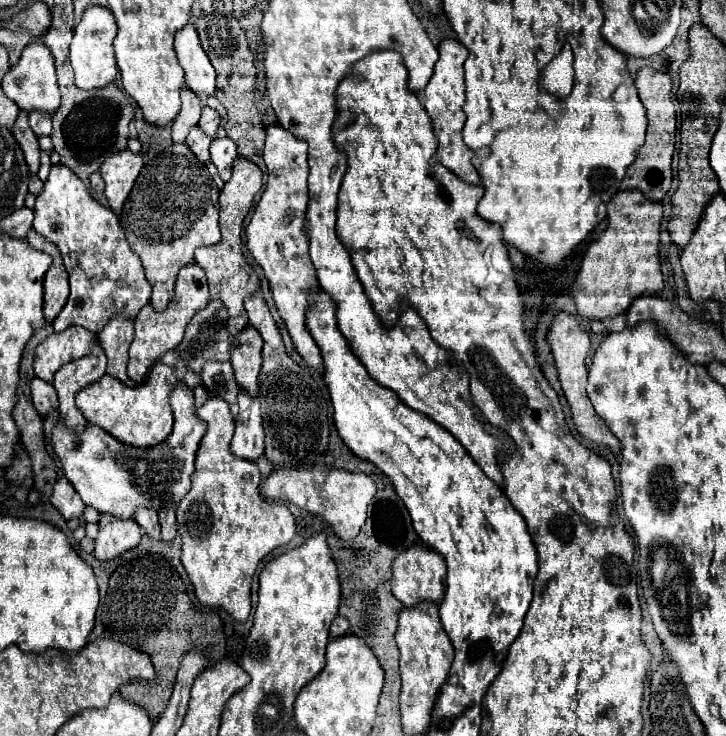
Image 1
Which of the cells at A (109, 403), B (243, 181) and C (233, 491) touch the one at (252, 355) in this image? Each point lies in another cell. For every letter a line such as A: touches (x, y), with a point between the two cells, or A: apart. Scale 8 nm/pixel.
A: apart
B: touches (240, 331)
C: apart

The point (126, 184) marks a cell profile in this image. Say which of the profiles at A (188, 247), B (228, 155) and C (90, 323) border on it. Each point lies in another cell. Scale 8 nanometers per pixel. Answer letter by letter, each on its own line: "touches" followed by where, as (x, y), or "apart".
A: touches (133, 186)
B: apart
C: touches (112, 210)

